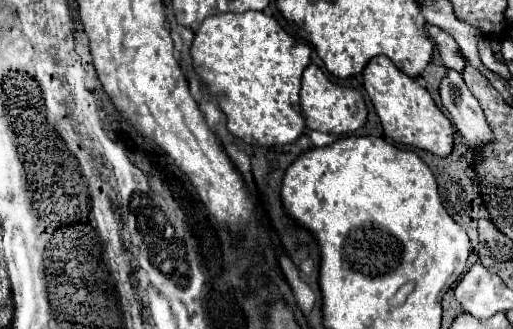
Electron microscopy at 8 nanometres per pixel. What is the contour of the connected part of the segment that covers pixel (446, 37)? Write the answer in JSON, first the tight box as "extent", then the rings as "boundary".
{"extent":[427,25,465,73],"boundary":[[[429,25],[429,27],[427,27],[427,33],[429,33],[429,37],[435,41],[443,65],[461,73],[465,65],[463,65],[463,59],[457,55],[457,49],[459,49],[459,47],[457,47],[455,39],[453,39],[449,33],[445,33],[443,29],[435,27],[435,25]]]}

